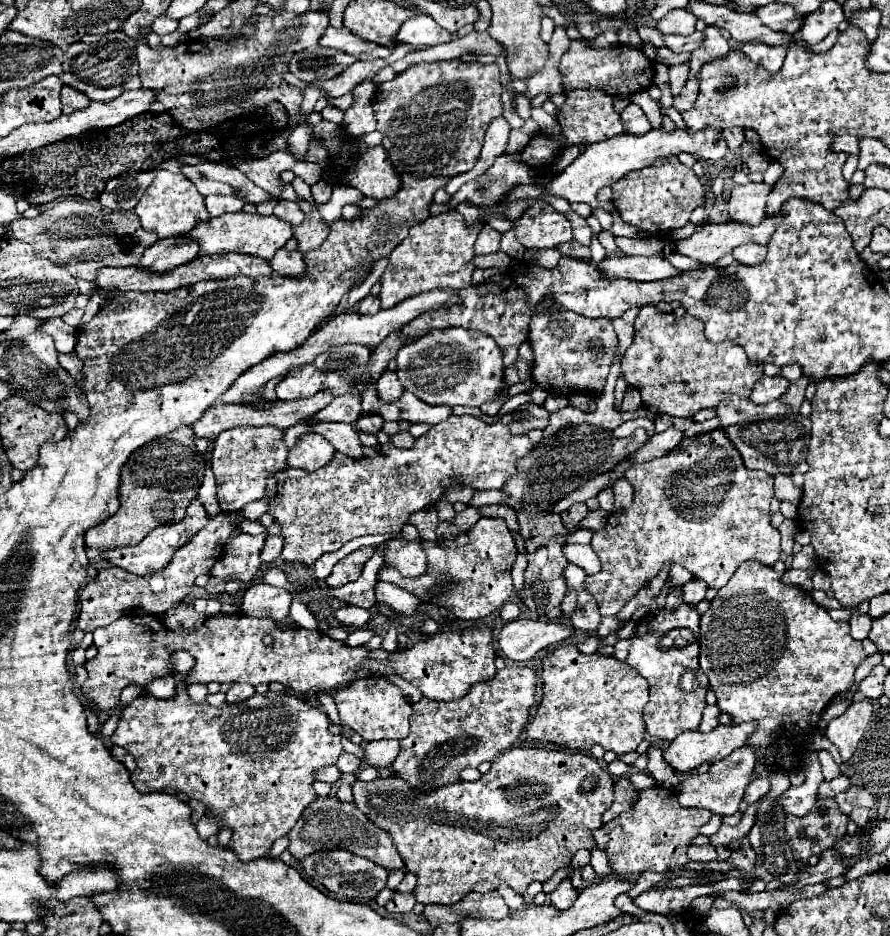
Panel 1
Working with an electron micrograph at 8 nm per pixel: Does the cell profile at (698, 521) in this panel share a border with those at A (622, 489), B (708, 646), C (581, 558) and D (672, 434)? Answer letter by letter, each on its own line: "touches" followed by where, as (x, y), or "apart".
A: touches (633, 494)
B: touches (740, 565)
C: touches (599, 561)
D: touches (662, 455)

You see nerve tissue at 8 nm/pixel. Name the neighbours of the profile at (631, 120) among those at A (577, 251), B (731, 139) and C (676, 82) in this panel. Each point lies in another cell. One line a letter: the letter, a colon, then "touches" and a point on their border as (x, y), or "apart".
A: apart
B: apart
C: apart

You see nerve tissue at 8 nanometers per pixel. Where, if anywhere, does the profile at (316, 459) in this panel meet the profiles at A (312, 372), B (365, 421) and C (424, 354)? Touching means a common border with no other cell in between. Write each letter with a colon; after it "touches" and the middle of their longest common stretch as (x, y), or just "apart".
A: apart
B: apart
C: apart

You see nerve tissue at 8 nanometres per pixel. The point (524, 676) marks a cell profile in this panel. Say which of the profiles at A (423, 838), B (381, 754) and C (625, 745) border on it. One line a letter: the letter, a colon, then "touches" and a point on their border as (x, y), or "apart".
A: touches (419, 788)
B: touches (398, 755)
C: touches (530, 720)

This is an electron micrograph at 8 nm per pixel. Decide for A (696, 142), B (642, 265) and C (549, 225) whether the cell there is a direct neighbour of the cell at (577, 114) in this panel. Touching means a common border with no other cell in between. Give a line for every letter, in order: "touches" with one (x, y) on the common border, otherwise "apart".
A: touches (606, 139)
B: apart
C: apart

